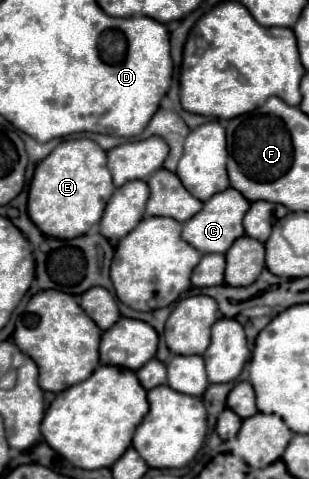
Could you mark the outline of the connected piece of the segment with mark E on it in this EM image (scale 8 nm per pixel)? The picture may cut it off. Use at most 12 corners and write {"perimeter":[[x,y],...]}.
{"perimeter":[[62,141],[36,165],[28,215],[76,239],[114,183],[106,151]]}

